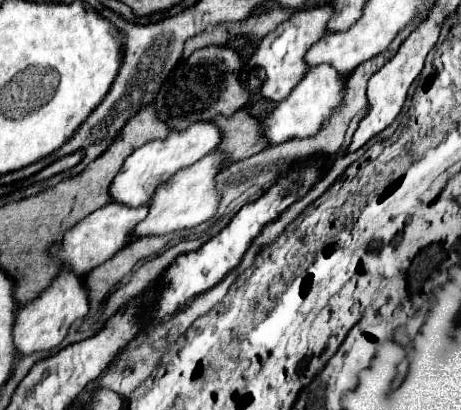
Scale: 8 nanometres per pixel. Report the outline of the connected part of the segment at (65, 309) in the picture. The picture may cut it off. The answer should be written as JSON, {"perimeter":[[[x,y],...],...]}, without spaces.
{"perimeter":[[[63,269],[53,283],[39,295],[35,301],[27,303],[25,307],[17,309],[17,319],[13,325],[13,343],[19,353],[31,355],[35,351],[51,349],[63,341],[67,335],[67,329],[73,325],[73,321],[85,317],[89,311],[87,291],[83,287],[83,279],[67,269]]]}

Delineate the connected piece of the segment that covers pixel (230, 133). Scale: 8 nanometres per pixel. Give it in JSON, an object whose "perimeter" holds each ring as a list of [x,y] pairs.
{"perimeter":[[[245,109],[231,117],[215,117],[213,123],[223,131],[223,139],[217,151],[225,155],[227,163],[247,159],[265,149],[261,125]]]}

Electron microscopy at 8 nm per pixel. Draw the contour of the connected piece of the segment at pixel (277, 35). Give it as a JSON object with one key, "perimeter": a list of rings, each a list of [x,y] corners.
{"perimeter":[[[317,7],[317,9],[293,13],[277,29],[273,29],[269,35],[265,35],[245,65],[243,81],[247,79],[247,73],[253,67],[263,67],[267,73],[267,79],[263,81],[259,93],[271,101],[283,101],[291,93],[291,89],[303,79],[303,75],[307,71],[303,55],[313,47],[313,43],[317,43],[325,35],[325,25],[331,17],[331,11],[333,11],[331,7]]]}

